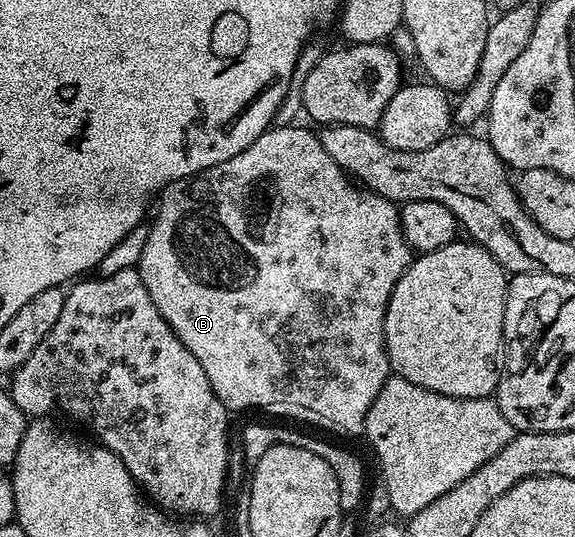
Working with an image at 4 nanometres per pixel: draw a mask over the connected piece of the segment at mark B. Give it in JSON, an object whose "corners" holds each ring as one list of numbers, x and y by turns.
{"corners":[[272,125,270,130,257,136,245,152,237,152,237,156,213,168,166,186,158,199,159,211,155,214,155,222,150,223,149,240,145,240,145,252,141,252,137,269,145,284,145,292,149,292,153,304,157,304,157,312,165,316,181,344,197,356,197,364,201,364,205,376,209,376,213,392,217,392,228,411,260,406,271,414,284,414,287,418,332,430,335,434,362,435,369,408,373,400,377,400,377,392,385,388,387,379,393,374,385,344,385,312,393,288,397,288,397,280,401,280,413,261,413,251,403,235,400,207,396,203,352,180,347,171,335,163,333,156,321,148,321,140,314,129,279,125]]}

